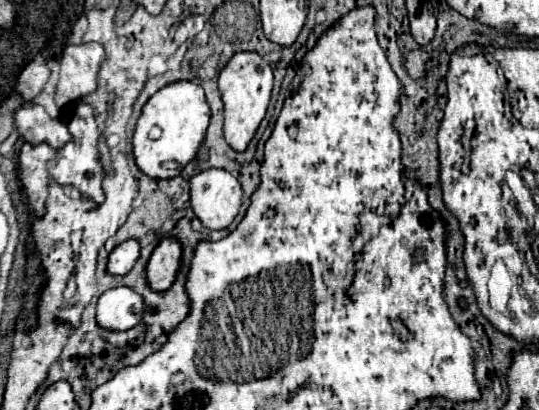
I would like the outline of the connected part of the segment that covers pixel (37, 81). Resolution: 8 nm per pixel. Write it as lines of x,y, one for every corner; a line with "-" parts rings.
42,57
26,65
26,69
18,77
18,93
24,97
26,103
30,103
44,89
48,77
50,77
50,69

